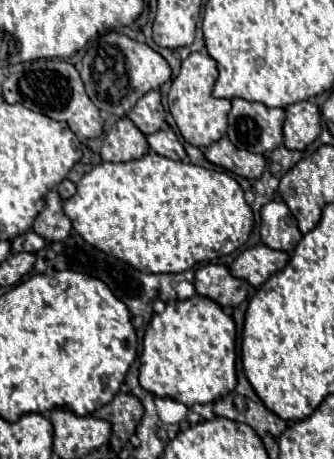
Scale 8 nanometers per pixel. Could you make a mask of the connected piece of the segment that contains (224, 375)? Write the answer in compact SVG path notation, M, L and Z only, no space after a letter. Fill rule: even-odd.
M195 295L185 301L171 301L167 309L159 315L153 315L145 339L143 339L143 353L141 353L141 369L139 369L139 383L143 389L157 397L171 397L175 401L193 407L197 403L211 403L217 397L231 393L237 385L235 373L235 321L221 309L219 303L211 301L209 297Z

